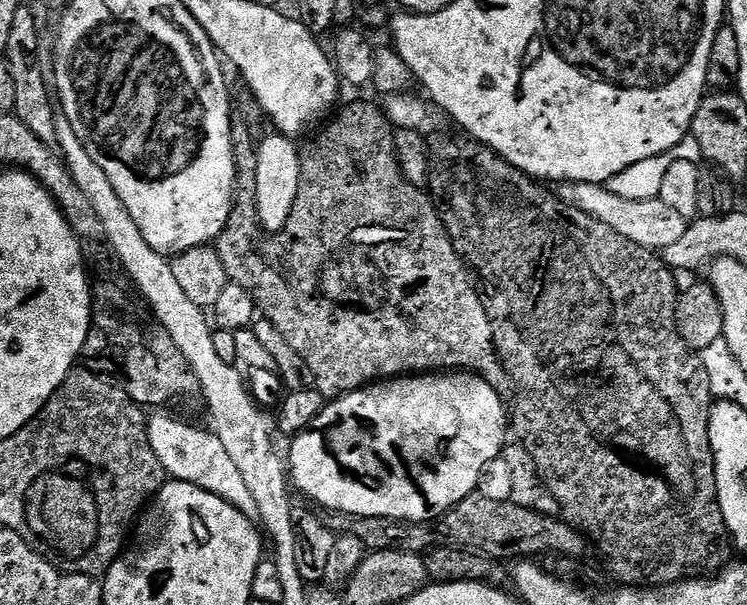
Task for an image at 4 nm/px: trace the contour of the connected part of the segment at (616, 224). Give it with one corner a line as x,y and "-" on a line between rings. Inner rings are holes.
561,183
558,195
570,206
580,208
586,214
606,222
606,226
618,230
622,238
630,238
630,242
638,242
638,246
643,248
662,250
666,246
674,246
674,242
678,242
678,238
686,234
689,225
689,221
684,220
682,214
678,214
678,210
674,210
659,198
630,202
630,198
618,198
618,194
614,194
603,184

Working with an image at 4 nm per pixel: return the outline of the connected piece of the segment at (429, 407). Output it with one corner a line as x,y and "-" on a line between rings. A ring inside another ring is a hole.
448,370
443,374
409,374
383,382
377,382
358,392
349,392
346,396
325,403
324,409
316,415
310,427
299,433
291,441
292,449
286,452
287,470
293,481
300,480
300,492
309,496
316,504
329,508
332,512
345,512
348,518
373,516
377,521
409,520
412,524
424,524
427,520
436,520
440,515
448,514
461,504
466,497
473,495
481,487
481,480
488,463
503,453
506,447
504,435
510,432
510,412
504,409
495,387
489,384
483,375
468,370

